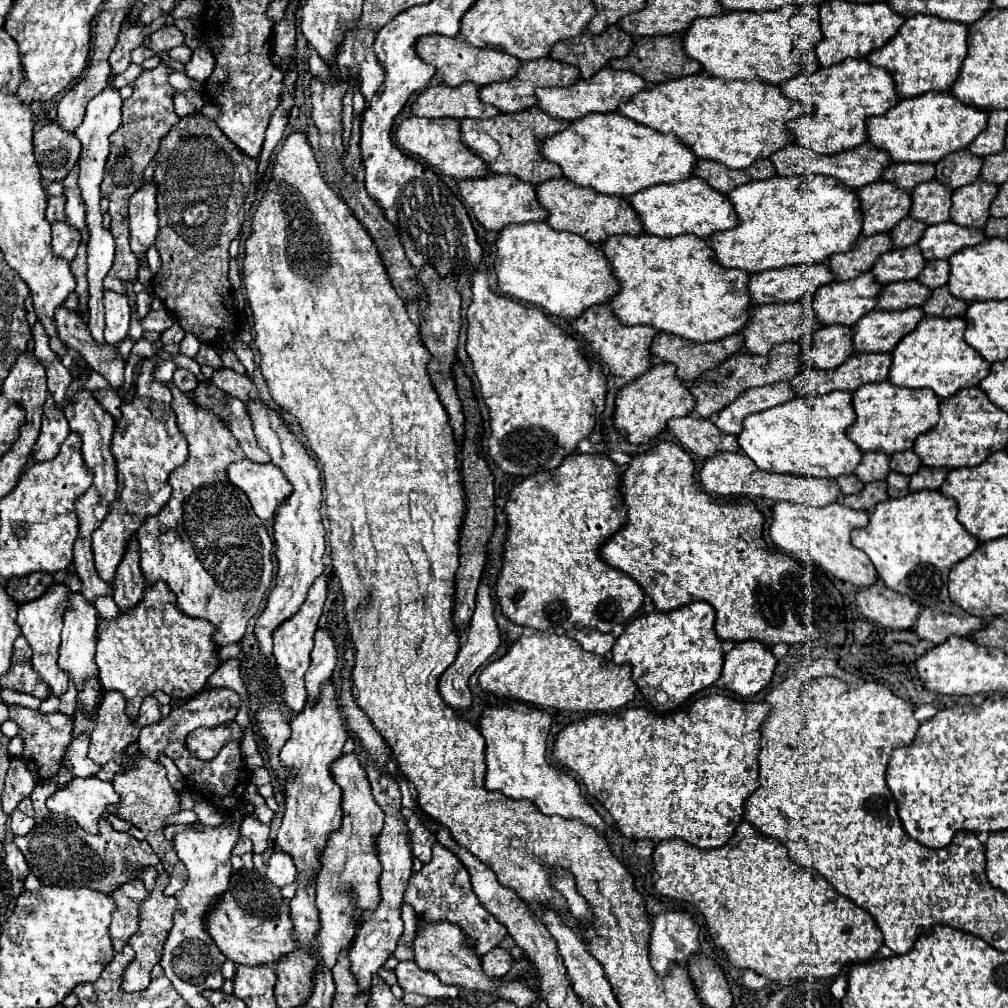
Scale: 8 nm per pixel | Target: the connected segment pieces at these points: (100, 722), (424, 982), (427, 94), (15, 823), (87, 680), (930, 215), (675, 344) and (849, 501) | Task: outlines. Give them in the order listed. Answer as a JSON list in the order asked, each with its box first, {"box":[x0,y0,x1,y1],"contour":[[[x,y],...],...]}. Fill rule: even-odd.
[{"box":[89,690,161,766],"contour":[[[105,690],[103,696],[101,696],[101,702],[99,702],[99,708],[97,708],[97,720],[95,720],[95,728],[91,732],[91,744],[89,744],[89,758],[103,766],[107,764],[109,760],[121,760],[121,754],[125,752],[125,748],[137,740],[139,736],[139,730],[145,726],[145,724],[155,724],[157,720],[161,718],[159,714],[159,702],[153,698],[153,696],[145,696],[143,698],[143,704],[139,708],[139,714],[137,718],[131,718],[125,714],[125,698],[119,694],[119,692],[109,692]]]},{"box":[395,960,459,998],"contour":[[[413,960],[399,962],[395,968],[395,976],[403,992],[415,992],[429,998],[457,998],[459,994],[457,986],[441,984],[433,972],[425,972],[417,968]]]},{"box":[411,82,499,118],"contour":[[[465,82],[461,86],[437,84],[425,88],[413,102],[411,114],[425,118],[491,118],[499,110],[479,100],[479,86]]]},{"box":[11,810,35,836],"contour":[[[13,810],[13,814],[11,814],[11,830],[13,830],[13,834],[25,836],[33,826],[35,826],[35,820],[33,818],[25,816],[19,810]]]},{"box":[59,590,101,718],"contour":[[[69,590],[67,602],[69,602],[69,608],[63,614],[63,640],[61,640],[61,648],[59,648],[59,666],[73,680],[73,684],[77,688],[77,706],[81,706],[81,712],[85,714],[85,718],[89,718],[89,716],[93,716],[97,696],[101,696],[101,684],[97,678],[99,668],[93,660],[95,628],[97,628],[95,620],[99,614],[97,614],[95,606],[89,600],[85,600],[85,596],[81,592]]]},{"box":[909,180,951,224],"contour":[[[929,180],[911,190],[909,218],[925,224],[939,224],[949,220],[951,188],[945,188],[937,180]]]},{"box":[651,332,743,380],"contour":[[[659,332],[651,344],[651,356],[671,362],[677,368],[679,380],[693,380],[701,372],[715,368],[727,356],[743,348],[743,336],[731,334],[715,342],[691,342],[675,334]]]},{"box":[843,482,887,512],"contour":[[[869,482],[859,494],[851,494],[843,498],[843,504],[855,510],[871,512],[879,502],[885,502],[887,496],[887,484],[885,482]]]}]

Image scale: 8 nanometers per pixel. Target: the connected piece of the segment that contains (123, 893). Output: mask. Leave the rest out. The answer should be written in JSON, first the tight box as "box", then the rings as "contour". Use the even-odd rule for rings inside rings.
{"box":[109,878,147,952],"contour":[[[135,878],[121,884],[121,888],[117,888],[111,896],[115,900],[115,910],[109,926],[109,936],[115,952],[121,952],[121,948],[129,942],[129,936],[133,936],[137,930],[137,906],[143,896],[147,896],[147,888],[141,878]]]}

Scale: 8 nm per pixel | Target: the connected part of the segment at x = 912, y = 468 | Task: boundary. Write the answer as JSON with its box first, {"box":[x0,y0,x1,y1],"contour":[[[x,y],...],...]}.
{"box":[891,450,921,474],"contour":[[[905,450],[905,452],[897,452],[891,456],[891,470],[899,472],[899,474],[915,474],[921,466],[921,460],[913,454],[913,450]]]}

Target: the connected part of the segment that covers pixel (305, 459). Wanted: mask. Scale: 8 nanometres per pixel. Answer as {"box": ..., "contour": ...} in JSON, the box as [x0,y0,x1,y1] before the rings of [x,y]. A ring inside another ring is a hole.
{"box":[247,400,325,666],"contour":[[[249,400],[247,408],[255,426],[255,438],[259,446],[271,456],[271,462],[283,470],[285,478],[293,486],[293,492],[275,510],[273,536],[275,536],[275,554],[277,554],[277,578],[275,578],[275,588],[269,592],[267,606],[255,624],[255,636],[261,646],[261,652],[269,658],[269,664],[275,666],[275,658],[271,654],[273,628],[277,628],[277,624],[285,622],[289,616],[293,616],[299,610],[299,606],[307,596],[309,586],[317,576],[323,574],[325,530],[319,514],[323,496],[321,496],[321,480],[319,480],[317,464],[301,444],[299,436],[291,430],[291,424],[287,424],[277,410],[271,410],[261,400]]]}

